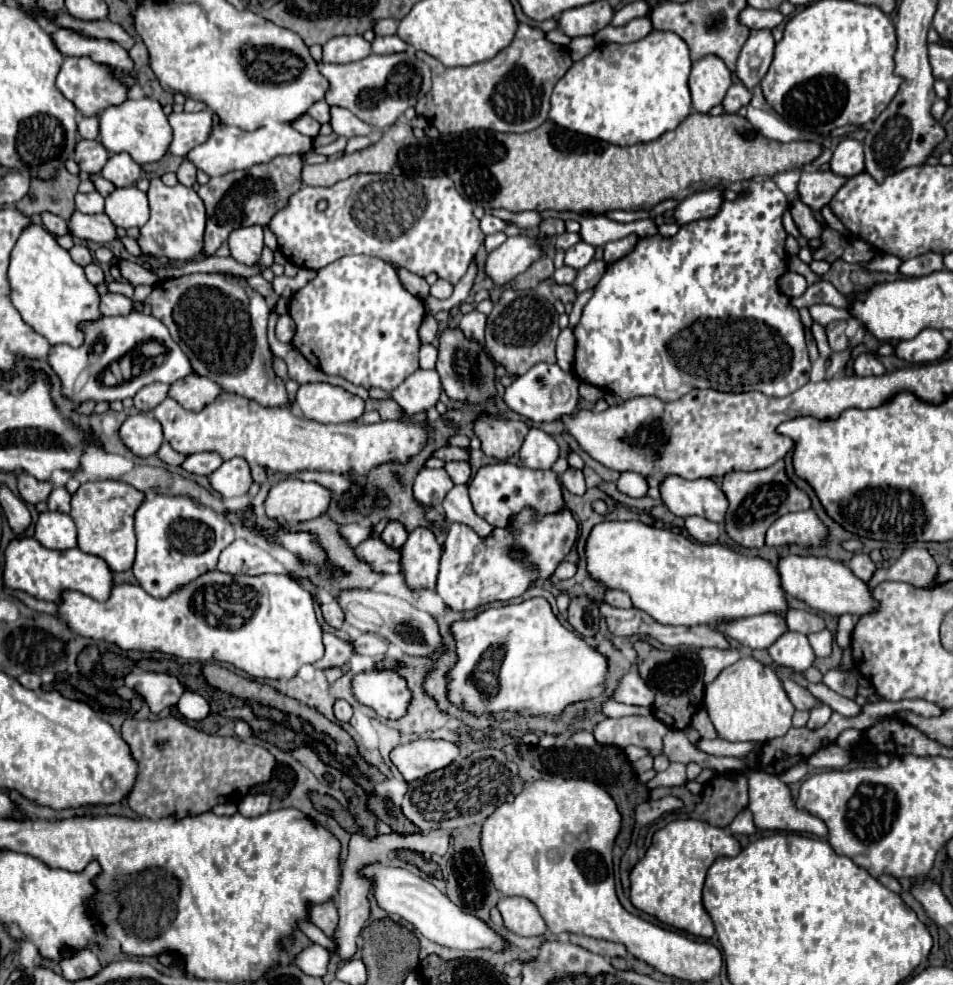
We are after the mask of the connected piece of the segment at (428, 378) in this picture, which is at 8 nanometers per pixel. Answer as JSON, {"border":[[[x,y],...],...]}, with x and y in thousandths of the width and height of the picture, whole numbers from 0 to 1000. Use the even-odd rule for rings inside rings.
{"border":[[[439,375],[432,381],[424,385],[420,393],[413,397],[405,398],[401,395],[387,395],[387,401],[392,405],[411,405],[428,419],[445,419],[447,415],[455,413],[458,407],[462,405],[464,391],[458,375]]]}

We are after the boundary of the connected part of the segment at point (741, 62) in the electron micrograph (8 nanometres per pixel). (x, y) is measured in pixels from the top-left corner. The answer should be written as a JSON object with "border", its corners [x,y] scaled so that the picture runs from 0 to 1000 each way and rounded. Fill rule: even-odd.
{"border":[[[806,29],[787,34],[787,38],[781,44],[776,58],[772,62],[772,70],[770,70],[770,76],[776,80],[776,84],[781,88],[789,90],[791,86],[795,86],[800,82],[800,78],[804,76],[804,72],[810,64],[812,46],[814,44]]]}

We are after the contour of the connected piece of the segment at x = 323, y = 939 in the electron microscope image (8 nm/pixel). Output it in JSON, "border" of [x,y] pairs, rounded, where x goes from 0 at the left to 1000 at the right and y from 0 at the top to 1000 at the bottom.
{"border":[[[317,933],[317,935],[313,935],[313,943],[315,943],[327,957],[334,957],[334,959],[342,961],[346,968],[353,965],[353,957],[350,957],[344,949],[340,949],[334,941],[329,941],[329,937],[323,937],[321,933]]]}

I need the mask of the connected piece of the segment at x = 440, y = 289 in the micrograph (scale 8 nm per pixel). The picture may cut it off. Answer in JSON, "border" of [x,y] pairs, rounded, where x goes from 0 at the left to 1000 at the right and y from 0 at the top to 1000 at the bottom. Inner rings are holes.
{"border":[[[460,283],[453,291],[451,291],[451,299],[458,304],[470,304],[474,299],[474,289],[466,283]]]}

